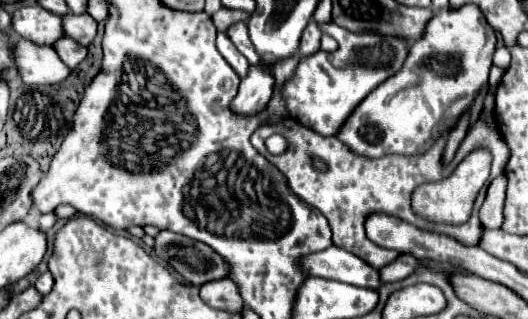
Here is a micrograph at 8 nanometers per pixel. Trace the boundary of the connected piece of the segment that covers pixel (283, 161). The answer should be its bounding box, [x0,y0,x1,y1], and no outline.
[252,118,510,268]

